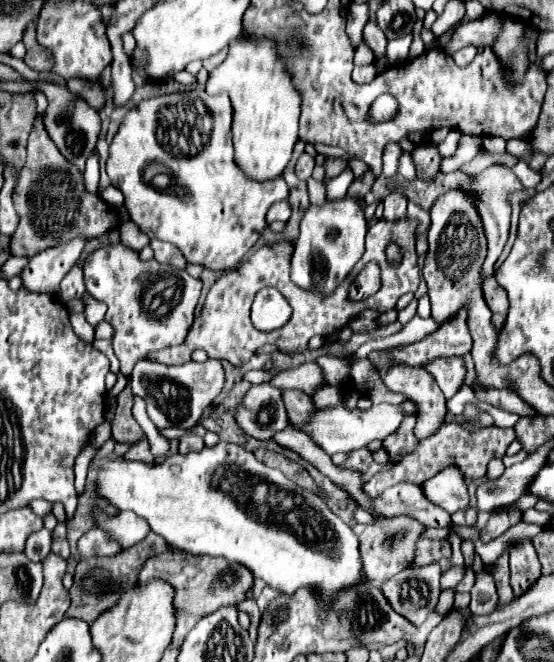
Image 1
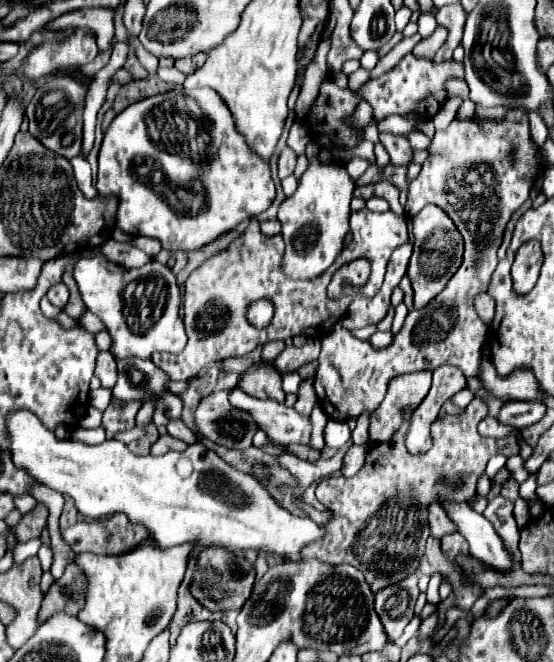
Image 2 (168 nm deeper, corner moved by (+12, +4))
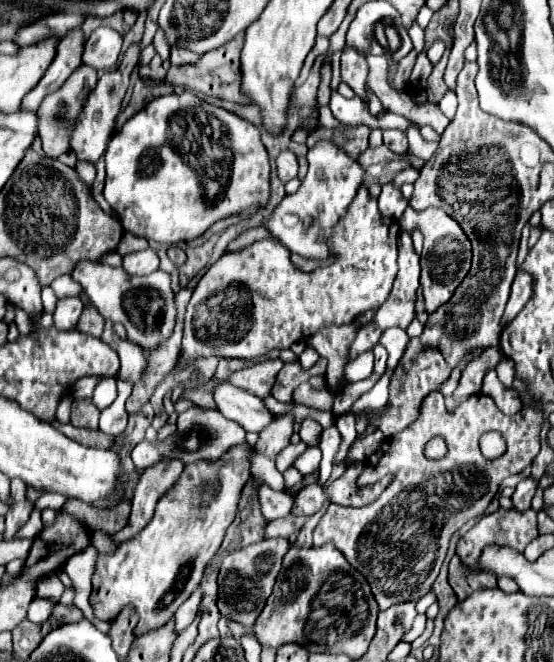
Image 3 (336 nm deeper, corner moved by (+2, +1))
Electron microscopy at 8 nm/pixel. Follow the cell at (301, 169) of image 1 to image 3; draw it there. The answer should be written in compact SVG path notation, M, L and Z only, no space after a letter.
M284 150L284 152L278 154L278 158L276 158L276 172L278 172L278 178L284 184L288 180L296 178L296 174L298 174L298 162L296 162L296 156L290 150Z

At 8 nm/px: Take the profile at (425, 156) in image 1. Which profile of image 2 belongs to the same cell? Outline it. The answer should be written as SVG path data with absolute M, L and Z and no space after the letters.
M380 133L380 141L386 147L386 151L390 153L392 165L404 165L406 167L412 163L412 147L410 147L408 137Z

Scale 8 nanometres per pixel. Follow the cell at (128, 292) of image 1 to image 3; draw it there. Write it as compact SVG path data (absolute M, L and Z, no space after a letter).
M82 260L72 270L72 280L76 280L82 290L90 296L98 312L112 322L124 324L128 340L144 348L156 348L162 340L172 334L174 328L174 292L170 288L170 276L162 270L156 270L148 276L130 276L124 268L112 268L102 262Z

